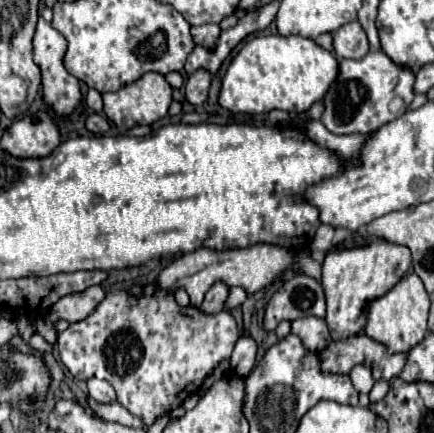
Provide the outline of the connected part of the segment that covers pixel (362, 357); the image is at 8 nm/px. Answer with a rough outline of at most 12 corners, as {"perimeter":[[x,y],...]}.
{"perimeter":[[367,334],[317,352],[321,372],[349,374],[371,366],[375,380],[393,380],[405,354],[389,354]]}

